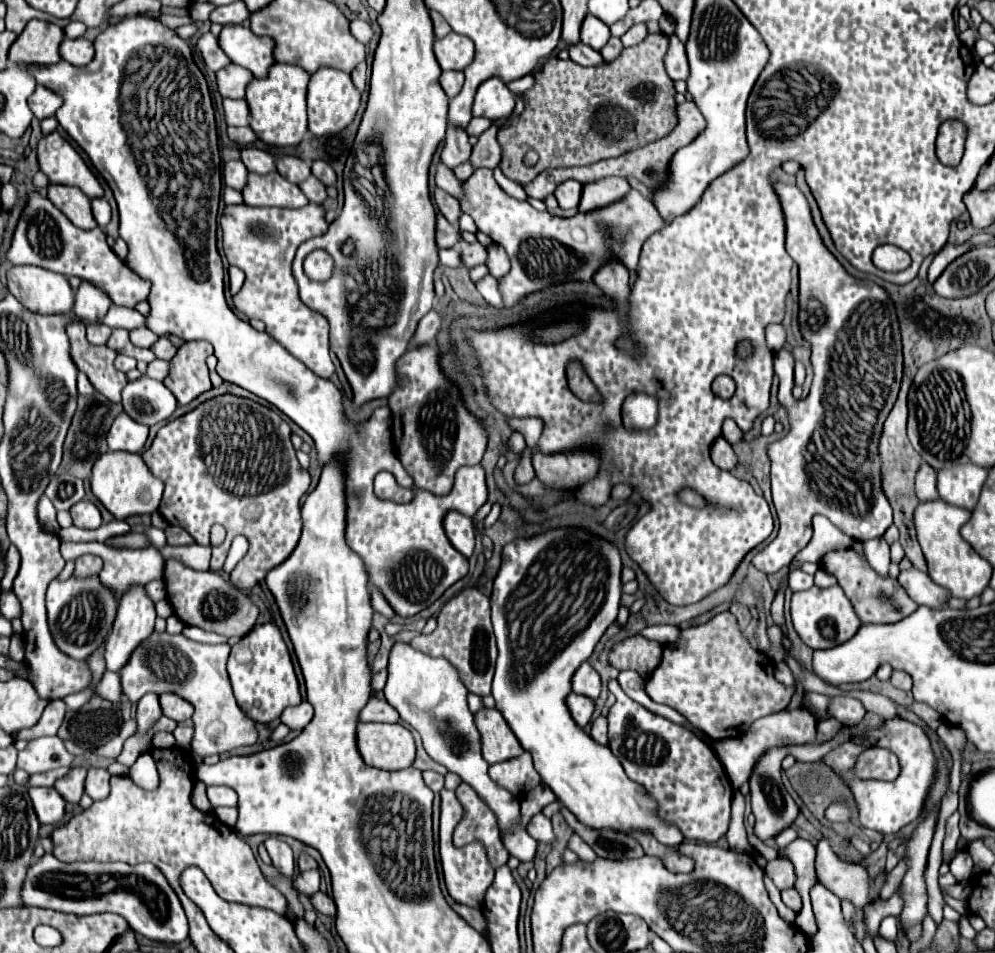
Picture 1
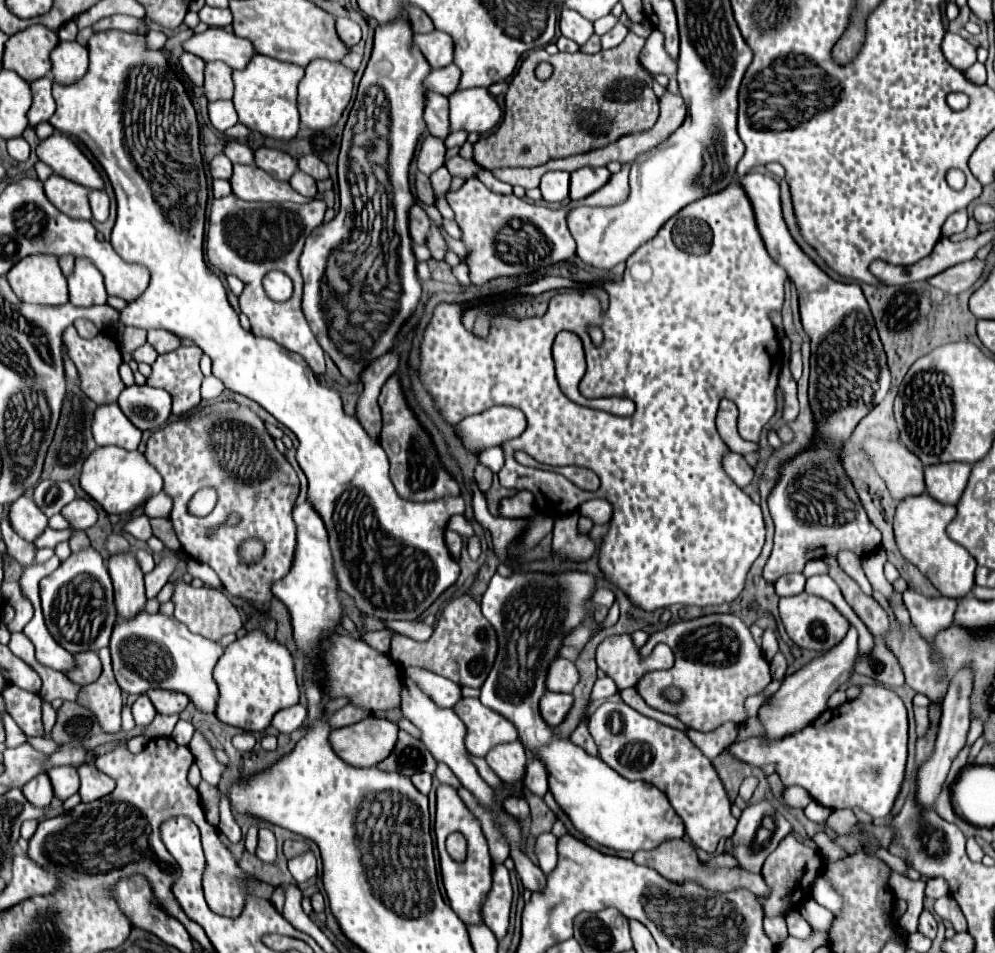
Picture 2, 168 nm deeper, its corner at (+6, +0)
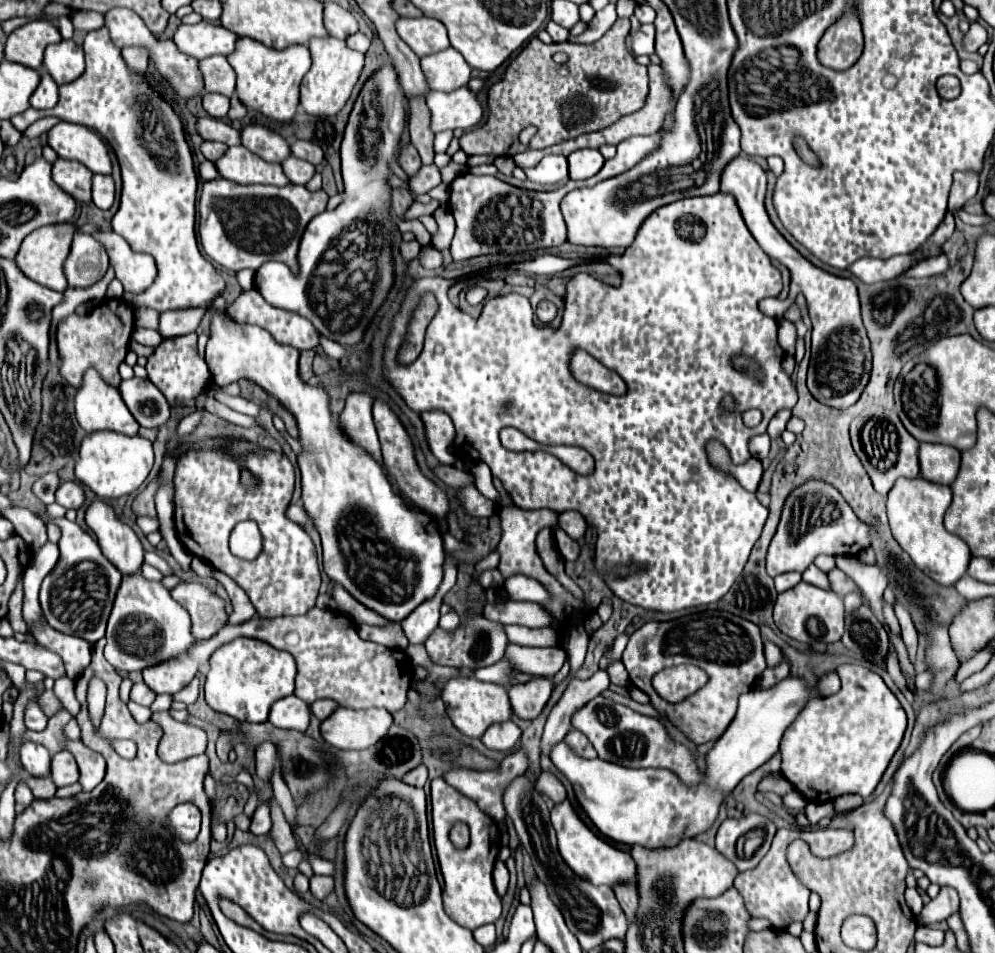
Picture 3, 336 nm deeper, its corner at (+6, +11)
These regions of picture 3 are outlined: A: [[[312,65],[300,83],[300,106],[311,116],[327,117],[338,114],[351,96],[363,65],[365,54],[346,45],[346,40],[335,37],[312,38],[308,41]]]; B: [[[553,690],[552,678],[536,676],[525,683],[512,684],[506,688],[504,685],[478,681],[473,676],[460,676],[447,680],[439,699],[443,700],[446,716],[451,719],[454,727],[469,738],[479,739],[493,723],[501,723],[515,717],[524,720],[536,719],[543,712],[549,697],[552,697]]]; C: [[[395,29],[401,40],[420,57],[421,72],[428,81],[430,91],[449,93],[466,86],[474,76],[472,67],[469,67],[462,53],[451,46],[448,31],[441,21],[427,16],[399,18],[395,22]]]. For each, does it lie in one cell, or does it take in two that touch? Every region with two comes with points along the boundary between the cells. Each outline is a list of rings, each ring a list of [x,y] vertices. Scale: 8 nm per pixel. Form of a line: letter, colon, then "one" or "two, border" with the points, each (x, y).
A: one
B: two, border (508, 688), (508, 702), (511, 705), (511, 714), (514, 717)
C: two, border (450, 46), (435, 52), (420, 57)

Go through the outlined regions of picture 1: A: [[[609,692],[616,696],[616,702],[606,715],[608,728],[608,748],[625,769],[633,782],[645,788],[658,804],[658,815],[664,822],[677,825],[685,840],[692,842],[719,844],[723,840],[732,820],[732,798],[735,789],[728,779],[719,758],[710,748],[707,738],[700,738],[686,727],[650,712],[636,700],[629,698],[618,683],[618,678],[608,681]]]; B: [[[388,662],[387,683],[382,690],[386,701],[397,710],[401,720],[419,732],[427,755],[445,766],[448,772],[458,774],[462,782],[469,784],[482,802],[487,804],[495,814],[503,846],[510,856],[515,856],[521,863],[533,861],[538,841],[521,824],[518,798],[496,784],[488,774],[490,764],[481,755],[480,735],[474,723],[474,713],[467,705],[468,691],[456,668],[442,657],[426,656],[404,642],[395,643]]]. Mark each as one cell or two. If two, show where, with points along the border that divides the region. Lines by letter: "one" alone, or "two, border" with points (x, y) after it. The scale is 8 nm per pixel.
A: one
B: one

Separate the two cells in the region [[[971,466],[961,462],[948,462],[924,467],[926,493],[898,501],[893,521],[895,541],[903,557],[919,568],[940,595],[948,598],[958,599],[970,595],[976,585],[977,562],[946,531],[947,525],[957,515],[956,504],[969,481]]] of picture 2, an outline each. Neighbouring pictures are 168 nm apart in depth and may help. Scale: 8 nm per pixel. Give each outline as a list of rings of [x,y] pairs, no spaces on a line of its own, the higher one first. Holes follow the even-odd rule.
[[[948,462],[924,467],[926,493],[941,504],[956,505],[969,481],[971,466]]]
[[[924,493],[898,501],[893,521],[895,541],[903,557],[919,568],[940,595],[955,599],[970,595],[976,585],[975,574],[978,568],[967,549],[947,535],[947,525],[955,519],[957,512],[956,505],[941,504]]]

